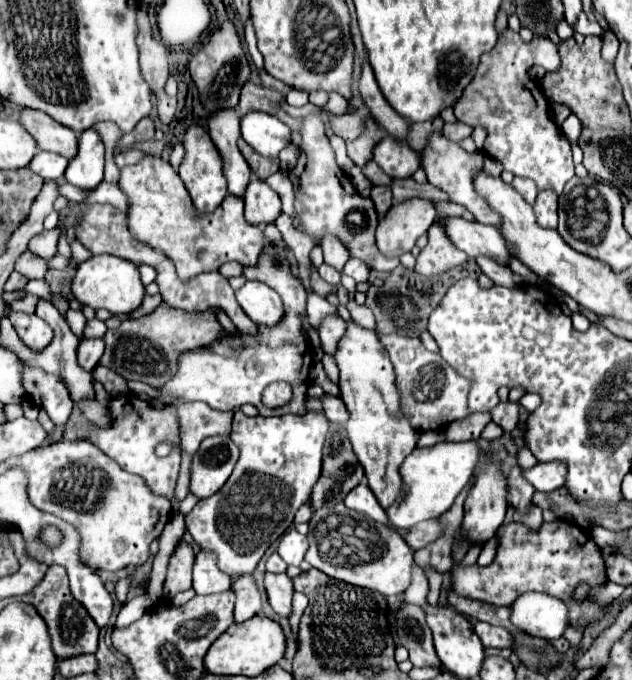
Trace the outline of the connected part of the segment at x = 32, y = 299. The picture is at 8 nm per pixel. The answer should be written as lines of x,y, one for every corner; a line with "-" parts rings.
26,296
24,300
18,300
12,304
12,310
20,310
20,312
26,312
26,314
34,314
36,310
36,300
40,300
38,296

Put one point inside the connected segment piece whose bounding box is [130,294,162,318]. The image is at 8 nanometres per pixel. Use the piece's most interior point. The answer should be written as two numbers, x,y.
149,303

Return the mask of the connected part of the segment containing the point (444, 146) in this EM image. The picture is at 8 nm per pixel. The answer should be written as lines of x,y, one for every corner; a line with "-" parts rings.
432,132
430,134
430,140
426,142
424,146
424,154
422,154
422,168
428,176
428,182
444,192
450,194
450,200
452,202
458,202
458,204
464,204
480,224
500,224
500,216
496,216
496,212
492,212
488,208
488,204
484,204
484,200
474,192
474,186
472,186
472,172
476,168
480,168
484,164
484,156
482,154
468,154
466,150
462,150
458,144
452,144
450,140
446,140
442,136
442,132

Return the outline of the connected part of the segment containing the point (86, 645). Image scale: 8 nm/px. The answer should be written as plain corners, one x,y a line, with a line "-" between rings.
52,564
48,566
44,578
36,584
36,588
24,596
18,596
16,600
20,602
30,602
40,616
44,618
44,622
48,624
50,630
50,638
52,638
52,652
56,654
56,660
66,660
68,656
76,656
76,654
94,654
96,646
98,646
98,626
96,622
88,616
88,612
84,610
84,606
80,602
76,602
68,590
68,574
62,566

